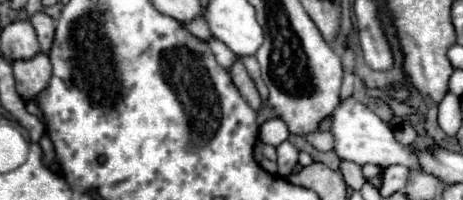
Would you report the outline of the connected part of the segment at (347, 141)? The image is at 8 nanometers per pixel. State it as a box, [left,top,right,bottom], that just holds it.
[330,99,440,171]

